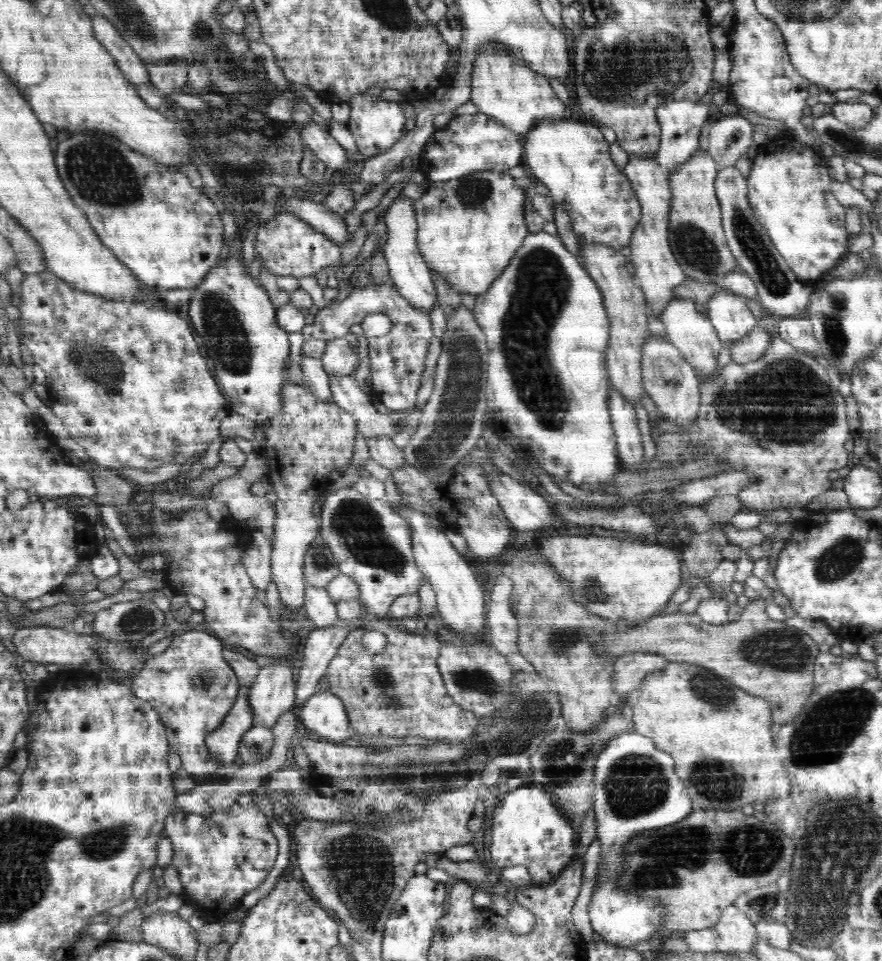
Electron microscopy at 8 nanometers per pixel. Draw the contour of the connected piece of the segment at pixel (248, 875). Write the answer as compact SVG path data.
M234 802L226 812L212 812L212 814L201 815L191 812L184 812L180 810L174 811L172 814L168 815L164 822L164 834L167 838L171 840L174 849L174 856L172 858L171 864L174 866L176 871L178 871L179 878L181 880L183 891L181 895L189 904L192 904L195 907L195 911L199 912L200 916L203 919L210 919L221 921L232 908L241 907L241 899L246 896L251 890L256 890L260 884L266 880L266 876L274 867L276 862L276 856L278 856L278 841L270 829L270 820L264 815L264 812L258 807L254 802L250 802L247 805L240 805L238 802Z

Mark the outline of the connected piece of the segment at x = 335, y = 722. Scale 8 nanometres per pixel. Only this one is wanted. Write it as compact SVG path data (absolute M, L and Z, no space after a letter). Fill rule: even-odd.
M329 690L314 693L300 708L300 720L308 731L342 743L350 738L349 719L341 698Z

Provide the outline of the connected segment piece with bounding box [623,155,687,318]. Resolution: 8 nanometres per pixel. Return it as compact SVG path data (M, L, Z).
M629 155L629 162L623 172L630 181L641 208L641 217L634 227L629 246L630 259L635 269L634 277L645 294L650 312L654 312L659 318L663 308L674 300L673 290L687 279L683 268L673 255L669 242L668 225L672 198L669 178L657 158L643 158L640 155Z

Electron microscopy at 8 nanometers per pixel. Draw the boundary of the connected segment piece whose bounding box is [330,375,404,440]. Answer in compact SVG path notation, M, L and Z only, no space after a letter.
M330 375L330 390L331 400L358 421L358 429L364 439L378 435L392 437L404 427L404 423L398 427L393 419L380 413L373 395L366 395L353 376Z

